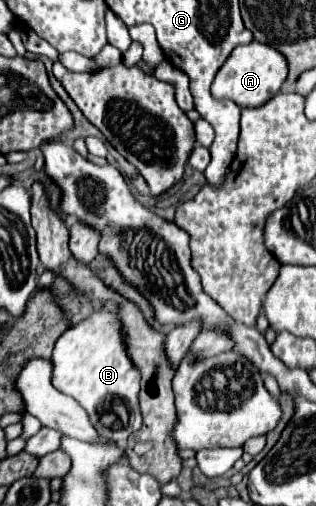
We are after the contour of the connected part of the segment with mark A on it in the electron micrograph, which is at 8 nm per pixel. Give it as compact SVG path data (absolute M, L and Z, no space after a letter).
M252 40L250 44L236 46L236 50L232 50L230 58L216 74L216 80L212 84L212 94L216 98L230 98L238 106L254 108L268 102L270 96L274 96L282 88L286 76L288 76L288 62L284 54L280 54L278 50L272 50L272 46L268 44L260 44Z

